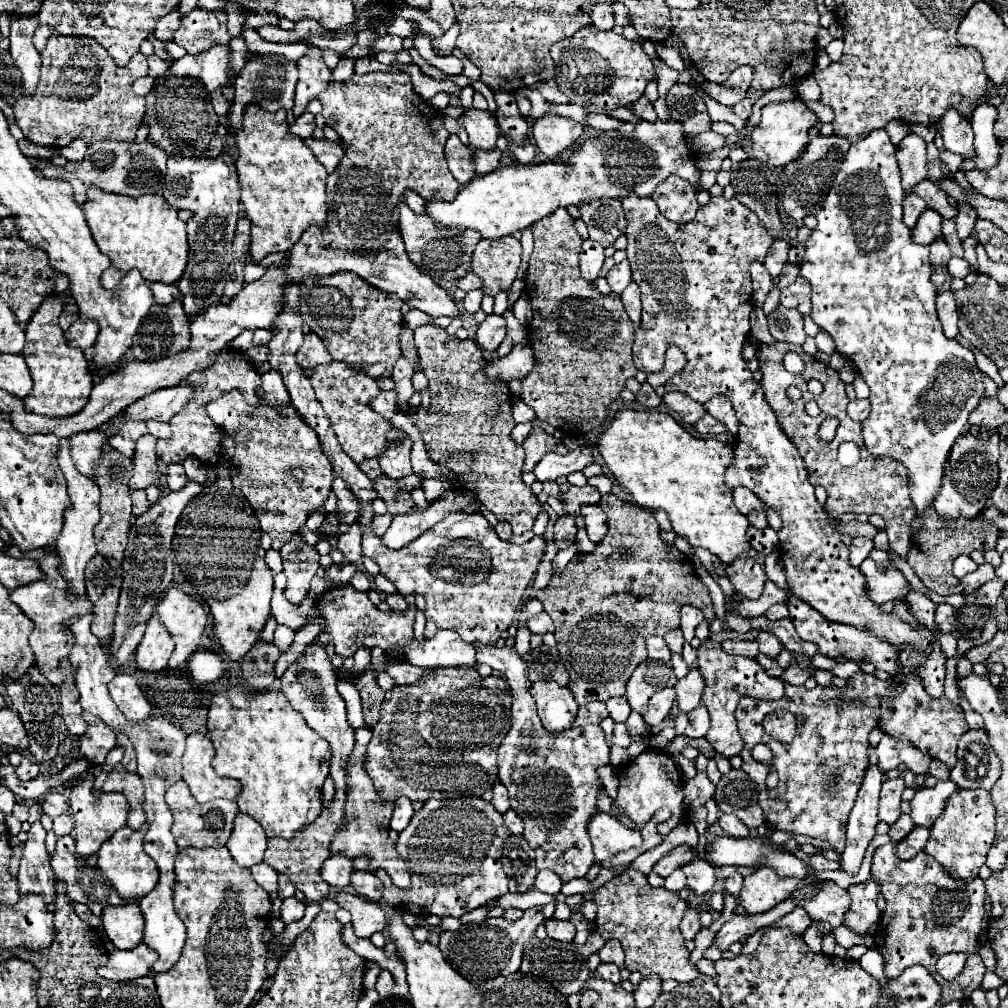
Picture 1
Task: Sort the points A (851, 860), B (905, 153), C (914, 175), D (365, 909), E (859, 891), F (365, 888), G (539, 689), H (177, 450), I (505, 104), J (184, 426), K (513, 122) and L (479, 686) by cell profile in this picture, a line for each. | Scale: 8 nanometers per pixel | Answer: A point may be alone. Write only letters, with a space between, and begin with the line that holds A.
A
B C
D
E
F
G
H J
I K
L

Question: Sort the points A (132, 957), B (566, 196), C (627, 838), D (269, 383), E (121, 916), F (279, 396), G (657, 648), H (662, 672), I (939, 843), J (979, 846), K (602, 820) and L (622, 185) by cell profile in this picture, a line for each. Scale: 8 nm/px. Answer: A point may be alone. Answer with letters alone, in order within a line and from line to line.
A
B L
C K
D F
E
G
H
I J

